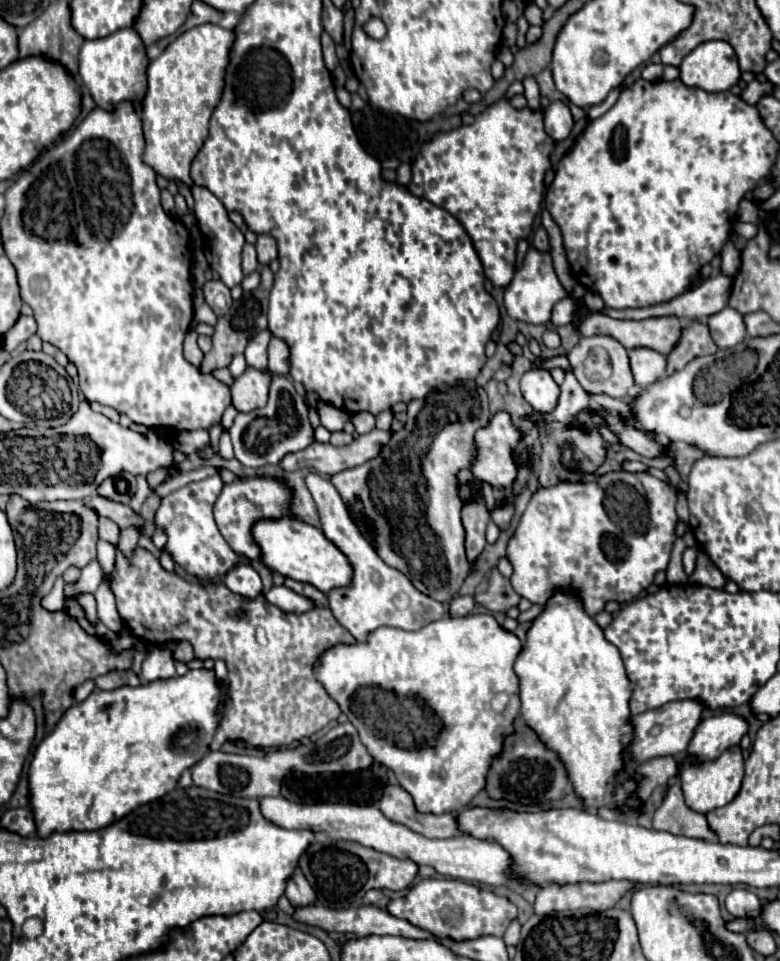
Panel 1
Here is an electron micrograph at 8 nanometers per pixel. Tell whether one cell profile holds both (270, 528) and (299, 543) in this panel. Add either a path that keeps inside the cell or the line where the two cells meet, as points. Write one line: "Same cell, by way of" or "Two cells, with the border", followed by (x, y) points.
Same cell, by way of (291, 547)

